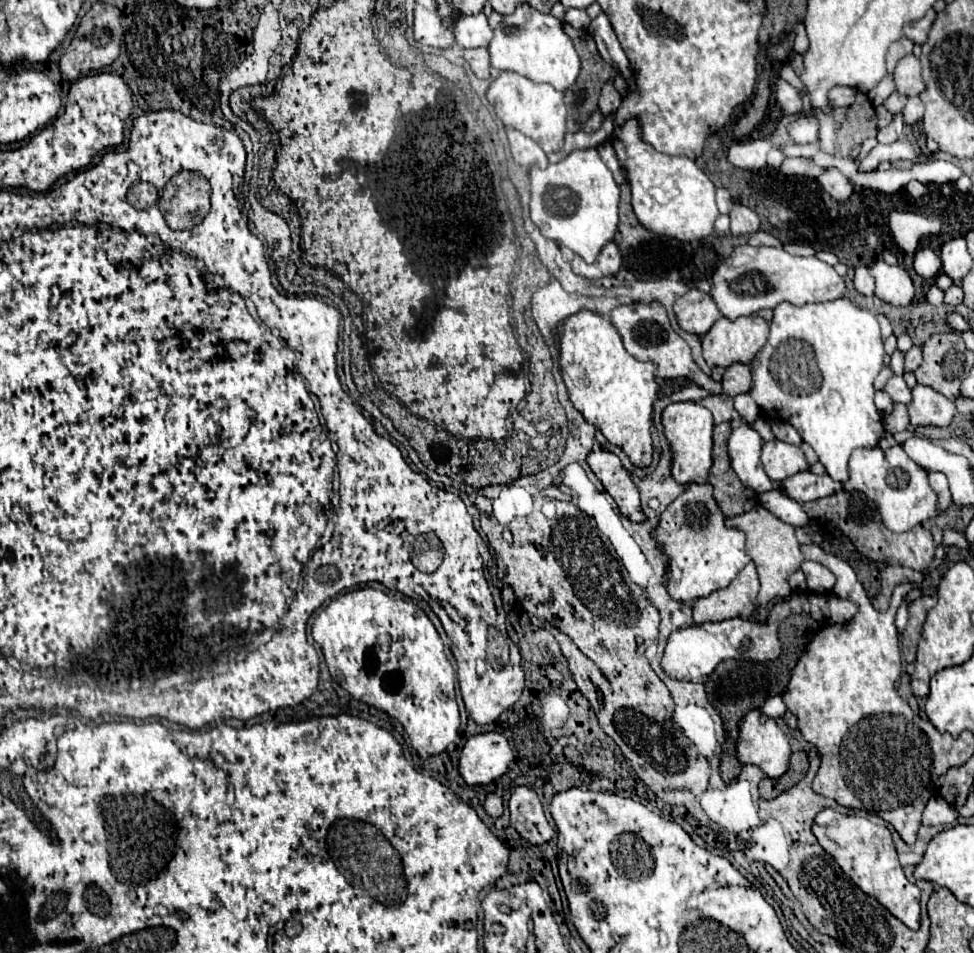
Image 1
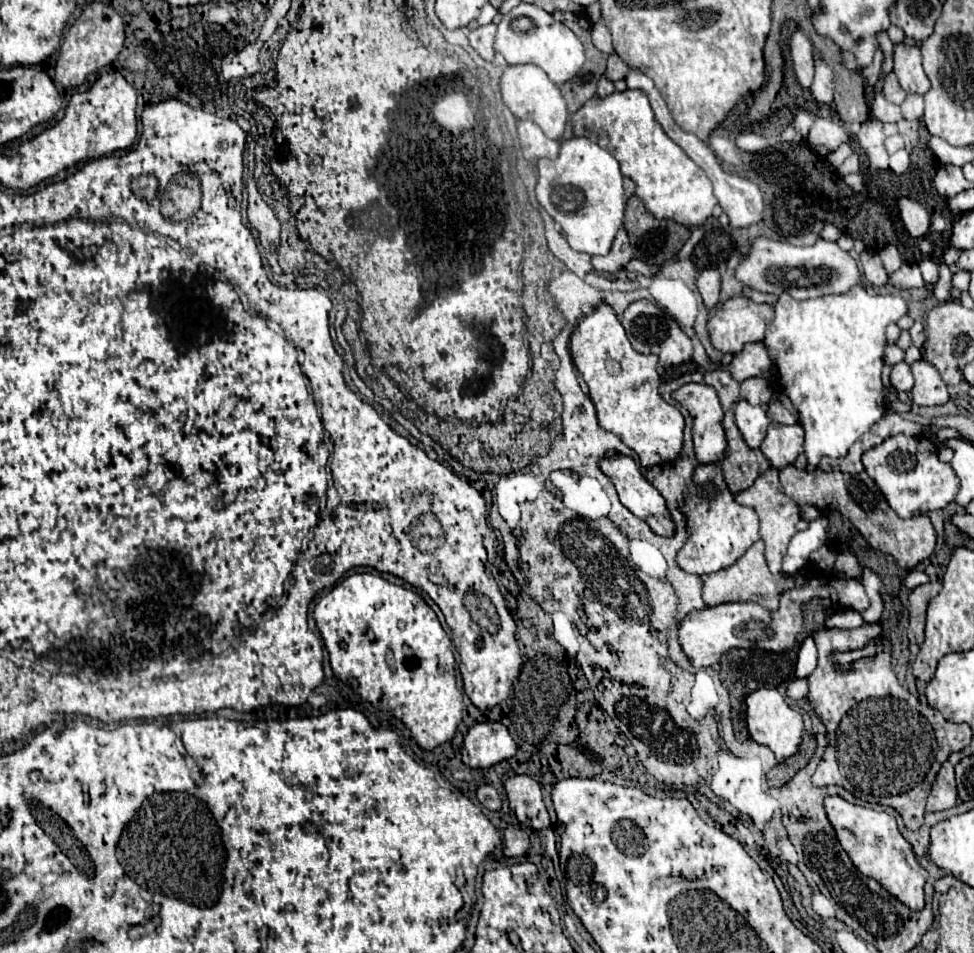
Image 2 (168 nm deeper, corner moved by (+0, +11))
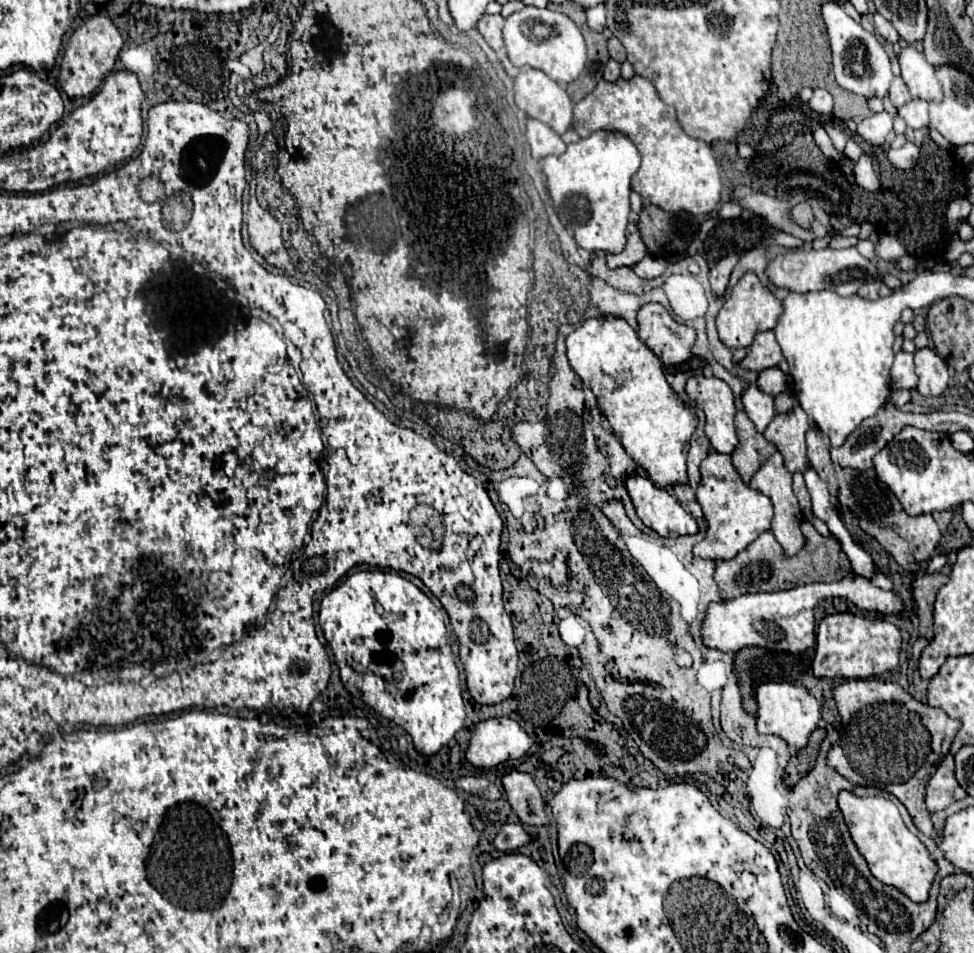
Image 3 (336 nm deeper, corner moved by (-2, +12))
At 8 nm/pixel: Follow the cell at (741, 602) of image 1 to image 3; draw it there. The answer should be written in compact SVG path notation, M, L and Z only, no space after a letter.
M805 525L805 547L795 557L785 557L781 545L775 541L771 531L761 533L745 551L737 553L729 561L717 561L715 583L723 599L733 599L743 593L759 593L759 591L787 591L803 583L829 583L839 581L847 573L851 573L849 559L843 553L841 545L831 537L823 537L815 531L813 525Z

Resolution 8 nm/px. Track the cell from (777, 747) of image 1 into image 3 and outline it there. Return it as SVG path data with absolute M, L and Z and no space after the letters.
M763 683L757 689L757 709L757 731L765 735L777 735L793 749L805 747L821 717L821 705L817 699L811 697L807 689L795 687L791 683Z

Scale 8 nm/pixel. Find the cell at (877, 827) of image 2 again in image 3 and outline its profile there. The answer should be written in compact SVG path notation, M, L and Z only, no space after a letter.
M841 791L837 803L849 827L851 839L857 845L859 853L865 857L871 873L881 883L899 889L911 901L927 901L929 887L937 873L937 865L933 859L929 859L925 845L905 827L897 805L883 797L855 797L849 791Z

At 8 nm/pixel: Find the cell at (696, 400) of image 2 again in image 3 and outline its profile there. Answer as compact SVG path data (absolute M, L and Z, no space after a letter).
M699 375L687 381L685 393L703 409L707 417L705 435L711 449L731 455L739 441L735 435L735 403L729 385L717 377Z

